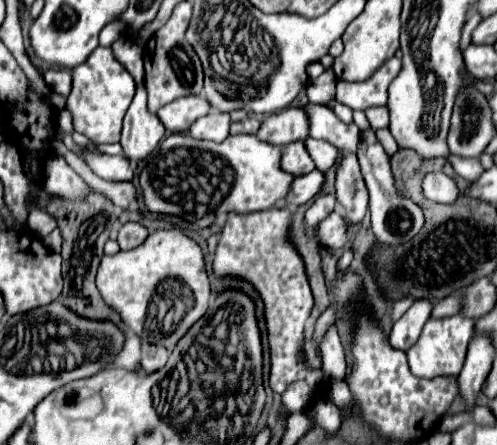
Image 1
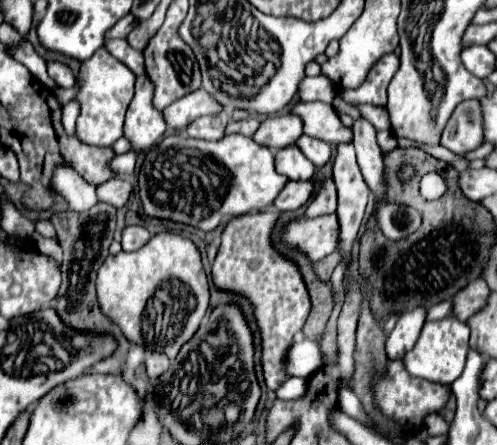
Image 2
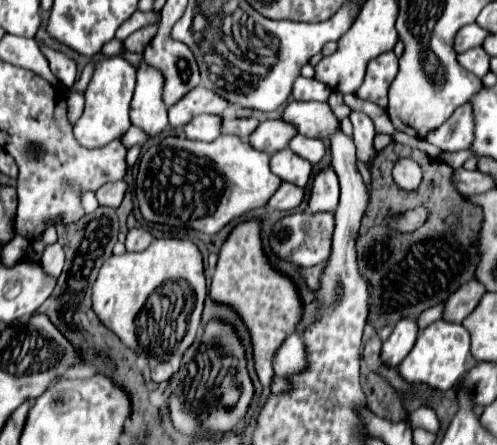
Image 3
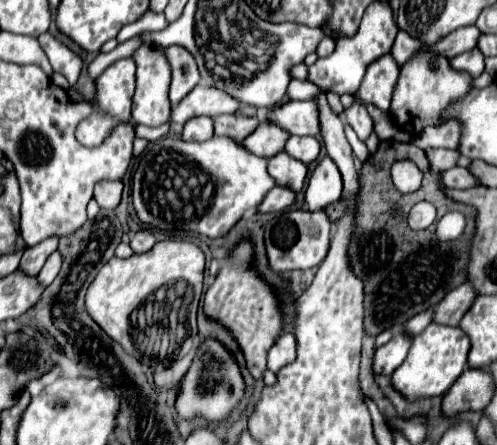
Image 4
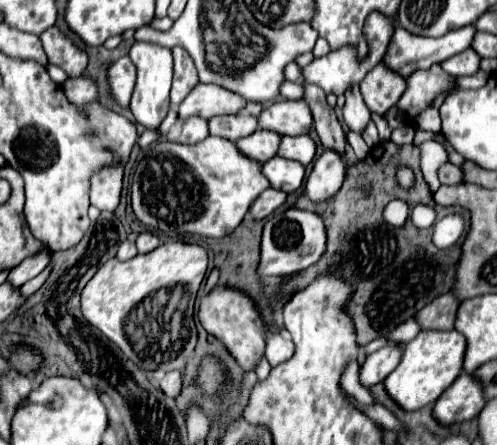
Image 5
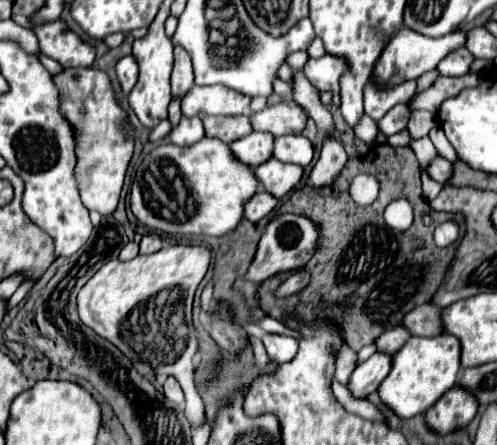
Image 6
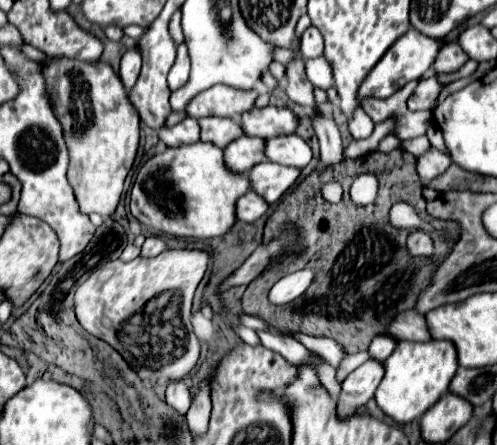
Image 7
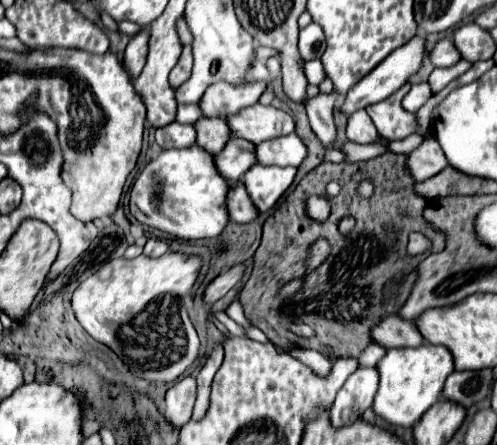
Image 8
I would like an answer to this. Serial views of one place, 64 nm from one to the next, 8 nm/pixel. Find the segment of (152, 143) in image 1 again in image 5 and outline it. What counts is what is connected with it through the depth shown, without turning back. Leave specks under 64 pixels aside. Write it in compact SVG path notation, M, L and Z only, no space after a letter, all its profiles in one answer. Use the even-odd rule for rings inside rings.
M134 42L130 58L138 70L134 94L130 98L130 110L138 124L144 128L158 128L170 108L170 82L172 82L172 50L156 42Z

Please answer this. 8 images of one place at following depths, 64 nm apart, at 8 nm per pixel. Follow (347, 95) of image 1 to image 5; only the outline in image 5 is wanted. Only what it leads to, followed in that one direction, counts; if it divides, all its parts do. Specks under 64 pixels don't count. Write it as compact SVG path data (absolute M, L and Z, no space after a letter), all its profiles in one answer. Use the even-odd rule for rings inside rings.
M380 68L376 72L366 74L366 78L360 82L360 90L368 110L384 116L404 94L406 82L394 72Z

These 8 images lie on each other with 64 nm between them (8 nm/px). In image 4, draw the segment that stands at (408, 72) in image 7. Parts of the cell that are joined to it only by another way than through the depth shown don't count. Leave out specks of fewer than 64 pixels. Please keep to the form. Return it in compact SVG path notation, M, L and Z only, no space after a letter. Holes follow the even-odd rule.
M464 26L464 28L454 30L452 34L444 36L442 40L428 44L428 52L452 58L452 56L458 56L462 52L472 50L476 46L478 36L480 36L480 30L476 26ZM400 30L398 36L396 36L396 40L394 40L394 44L392 44L390 54L392 54L392 58L396 60L398 66L404 66L404 64L406 64L408 60L412 60L420 50L424 52L424 48L426 48L426 44L422 44L418 38L412 38L412 36L406 34L404 30Z

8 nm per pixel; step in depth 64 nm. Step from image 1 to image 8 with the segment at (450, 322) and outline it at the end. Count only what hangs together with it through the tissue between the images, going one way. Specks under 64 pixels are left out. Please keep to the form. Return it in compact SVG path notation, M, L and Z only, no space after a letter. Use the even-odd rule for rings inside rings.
M424 344L420 348L396 348L396 352L386 352L376 364L380 374L380 386L372 404L376 416L392 426L412 428L422 414L440 400L444 380L454 372L452 354L444 346Z

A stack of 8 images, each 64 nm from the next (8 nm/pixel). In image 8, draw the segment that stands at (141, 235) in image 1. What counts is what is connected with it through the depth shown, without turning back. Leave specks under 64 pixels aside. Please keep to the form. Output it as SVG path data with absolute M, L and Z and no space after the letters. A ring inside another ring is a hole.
M150 238L148 242L146 242L146 246L144 246L144 254L148 254L148 256L162 256L162 254L166 254L168 252L168 242L166 240L158 240L158 238Z

